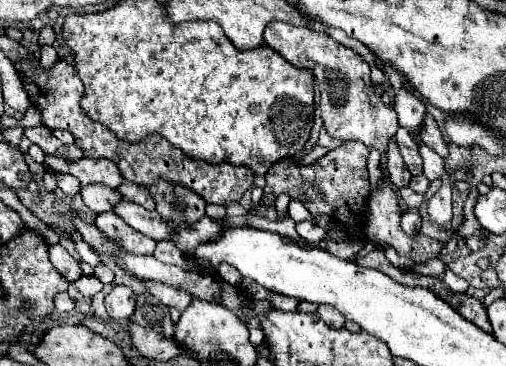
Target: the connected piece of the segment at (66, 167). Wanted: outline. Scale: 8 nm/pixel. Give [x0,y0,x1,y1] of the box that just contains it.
[46,156,124,188]

